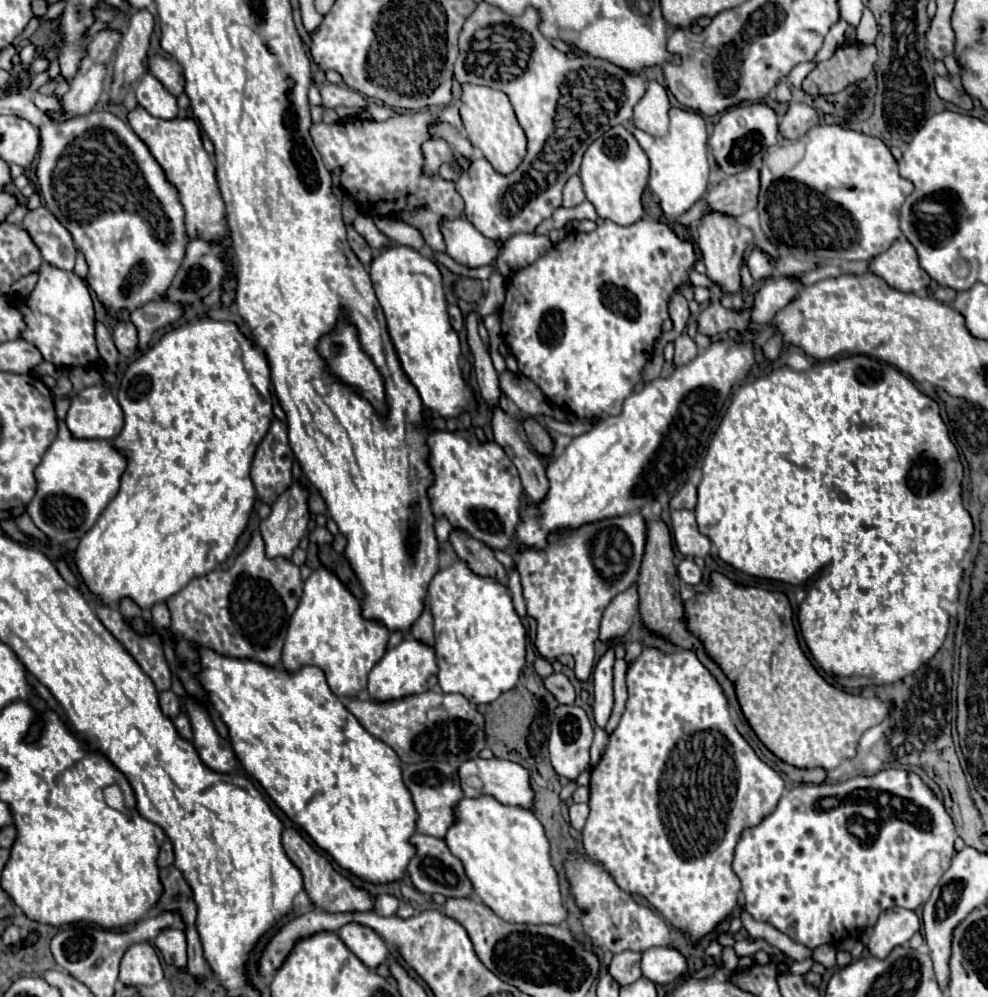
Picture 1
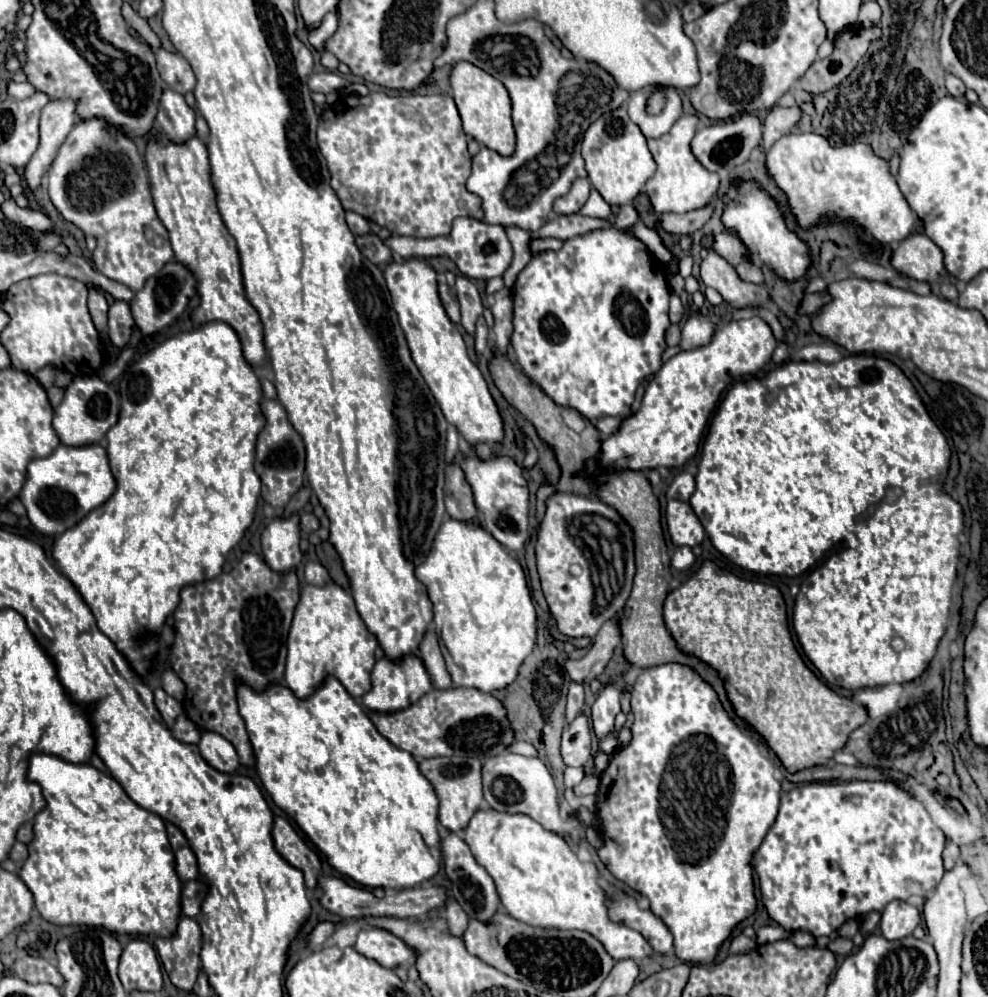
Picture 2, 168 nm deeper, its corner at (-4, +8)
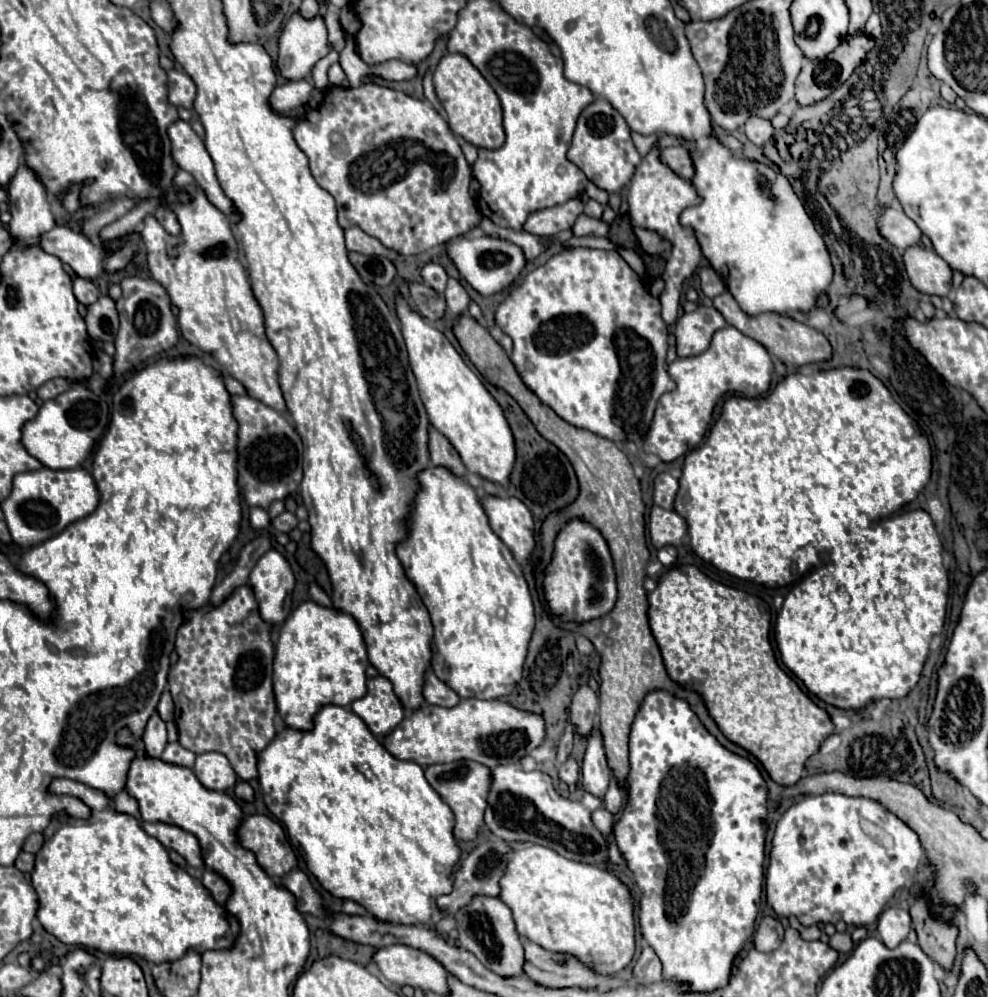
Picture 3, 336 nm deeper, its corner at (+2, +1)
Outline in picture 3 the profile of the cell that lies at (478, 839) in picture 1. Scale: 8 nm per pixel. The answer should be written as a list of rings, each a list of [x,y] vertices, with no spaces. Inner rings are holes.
[[[511,844],[505,874],[501,878],[501,900],[511,908],[517,932],[551,952],[575,954],[579,962],[603,976],[621,972],[635,954],[635,920],[633,920],[633,894],[613,872],[601,870],[591,864],[581,864],[559,856],[555,850],[537,844]]]

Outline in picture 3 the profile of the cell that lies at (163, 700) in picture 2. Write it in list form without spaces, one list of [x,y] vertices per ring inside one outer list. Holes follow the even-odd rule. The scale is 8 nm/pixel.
[[[155,712],[147,724],[147,730],[143,734],[143,750],[149,758],[159,758],[163,748],[167,744],[167,730],[165,730],[165,722],[159,718],[159,714]]]

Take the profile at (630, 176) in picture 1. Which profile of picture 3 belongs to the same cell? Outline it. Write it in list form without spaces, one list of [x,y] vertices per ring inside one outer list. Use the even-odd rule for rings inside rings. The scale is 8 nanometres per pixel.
[[[595,98],[595,102],[581,112],[567,158],[577,164],[593,184],[607,192],[619,192],[631,180],[635,166],[641,162],[625,118],[605,98]]]

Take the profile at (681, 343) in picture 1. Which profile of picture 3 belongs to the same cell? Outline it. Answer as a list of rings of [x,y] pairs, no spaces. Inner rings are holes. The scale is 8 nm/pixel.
[[[699,306],[691,314],[683,314],[675,324],[677,336],[677,354],[679,356],[695,356],[707,350],[713,332],[727,326],[725,318],[715,308]]]

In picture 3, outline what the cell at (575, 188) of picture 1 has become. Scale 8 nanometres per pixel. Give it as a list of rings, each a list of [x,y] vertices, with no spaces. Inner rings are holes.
[[[575,198],[575,200],[567,200],[565,204],[533,212],[525,220],[523,230],[533,234],[533,236],[559,234],[563,230],[569,230],[575,224],[577,216],[583,212],[583,206],[585,206],[585,200],[583,198]]]

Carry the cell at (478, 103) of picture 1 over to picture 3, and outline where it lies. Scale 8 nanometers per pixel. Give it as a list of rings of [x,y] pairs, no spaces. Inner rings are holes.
[[[445,54],[435,72],[433,72],[433,86],[437,92],[437,98],[441,100],[447,118],[449,128],[453,134],[465,138],[477,148],[501,148],[505,142],[503,132],[503,114],[501,104],[495,94],[495,90],[489,86],[489,82],[481,76],[481,72],[463,56],[463,54]]]

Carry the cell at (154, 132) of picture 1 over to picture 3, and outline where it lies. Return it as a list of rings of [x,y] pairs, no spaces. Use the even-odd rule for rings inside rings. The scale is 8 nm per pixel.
[[[195,188],[189,192],[193,202],[175,204],[173,208],[183,228],[181,236],[167,234],[153,216],[145,218],[141,236],[151,276],[167,290],[171,302],[179,308],[179,330],[183,338],[209,354],[227,374],[237,378],[251,398],[285,414],[287,406],[279,386],[279,358],[265,334],[263,310],[239,262],[229,220],[205,198],[203,190]],[[213,246],[223,246],[225,256],[207,258],[205,250]]]

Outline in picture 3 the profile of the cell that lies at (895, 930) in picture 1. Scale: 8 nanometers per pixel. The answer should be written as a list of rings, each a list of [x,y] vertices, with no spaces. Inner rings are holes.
[[[885,908],[879,916],[877,932],[887,948],[895,948],[901,940],[907,938],[911,930],[911,916],[903,908]]]

